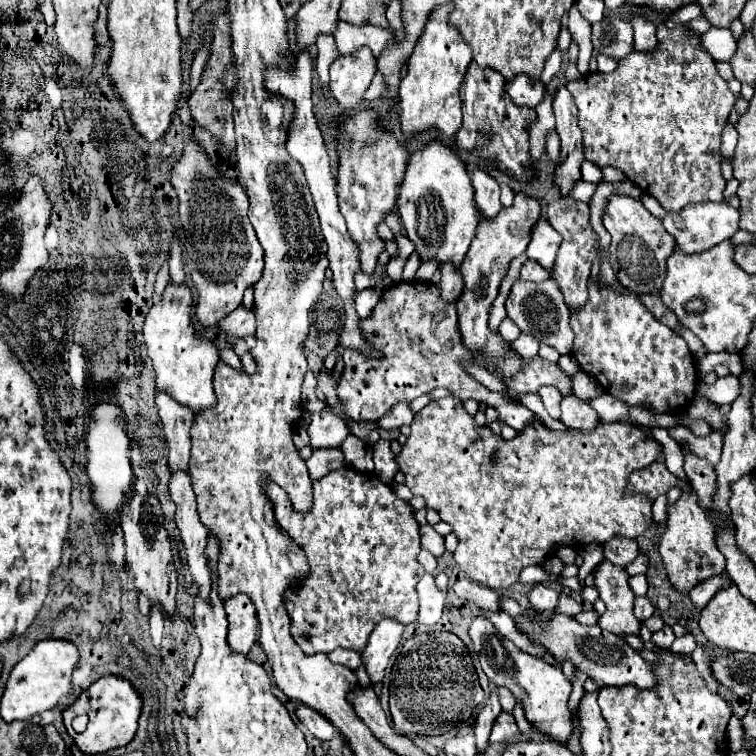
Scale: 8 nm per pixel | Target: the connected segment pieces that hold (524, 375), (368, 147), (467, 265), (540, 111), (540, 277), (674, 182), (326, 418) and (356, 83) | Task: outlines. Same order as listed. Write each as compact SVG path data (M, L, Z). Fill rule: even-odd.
M535 356L531 362L525 362L521 358L519 372L511 378L501 378L501 380L507 386L507 392L505 392L507 398L515 402L521 394L527 394L527 392L537 394L541 386L555 386L561 390L563 396L571 394L571 378L559 368L559 364L547 362L539 356Z
M363 110L345 118L343 126L337 128L339 144L337 152L341 156L337 172L337 196L339 208L347 222L347 232L355 244L359 244L361 272L373 274L377 266L377 256L385 248L377 234L377 224L385 220L385 214L393 210L397 200L397 188L405 174L405 164L409 152L389 134L379 122L373 110Z
M515 196L513 206L503 208L499 212L499 216L495 216L493 220L481 218L477 236L475 236L469 252L465 254L465 260L459 266L459 272L463 276L463 292L461 292L459 300L455 302L455 308L459 314L461 340L463 340L463 346L469 348L477 356L479 364L487 372L493 372L493 374L495 374L497 360L503 360L513 346L499 332L489 328L489 308L491 308L495 296L499 294L499 284L509 268L509 262L515 256L525 252L527 242L531 240L531 228L539 220L539 214L541 214L541 206L535 198Z
M548 92L545 100L535 108L537 122L531 126L531 156L533 160L539 160L545 154L545 134L555 128L555 116L553 116L552 97Z
M527 260L521 268L521 278L523 280L531 280L531 282L543 282L543 280L549 280L551 278L551 272L543 266L539 266L537 262L533 260Z
M665 24L657 26L657 38L659 38L659 48L655 52L633 52L631 56L625 56L619 66L609 72L591 72L585 78L577 80L577 82L569 82L567 88L579 108L579 128L583 132L583 148L585 148L585 158L597 166L613 166L619 168L633 184L637 184L639 188L643 188L645 192L649 192L651 196L655 196L661 206L669 212L679 212L683 210L687 204L697 204L697 202L721 202L723 200L723 188L725 188L725 180L721 176L721 156L719 156L719 146L721 146L721 132L723 126L727 124L727 116L735 106L735 94L729 90L727 82L717 74L715 70L715 60L699 46L699 38L697 34L685 32L683 26L677 26L673 30L669 30Z
M325 408L319 414L313 414L313 420L307 428L309 432L309 446L313 450L319 448L337 448L347 438L349 428L343 418L339 418L333 410Z
M359 48L347 56L335 58L329 66L331 96L341 108L355 108L375 76L375 56L369 48Z

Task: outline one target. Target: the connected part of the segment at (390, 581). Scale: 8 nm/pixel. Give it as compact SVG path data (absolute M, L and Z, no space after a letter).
M349 466L339 468L339 470L335 470L335 472L329 472L323 480L315 480L315 482L313 482L313 510L311 510L309 514L295 512L295 510L291 508L291 502L289 502L287 494L285 494L277 484L269 484L269 482L267 482L265 486L267 486L267 488L265 488L265 490L267 490L267 496L271 498L271 502L273 502L273 506L275 506L275 518L277 518L277 522L279 522L279 526L281 526L287 534L291 534L291 538L305 550L307 560L309 560L309 566L311 566L309 578L305 578L299 588L287 592L287 610L289 610L289 616L291 616L291 620L293 620L293 622L291 622L291 634L293 634L295 642L301 646L301 650L303 650L305 654L309 654L309 656L311 656L311 654L319 654L319 652L327 654L327 652L331 652L331 650L335 650L335 648L345 648L345 650L361 652L361 650L367 646L369 634L373 632L373 628L377 626L379 620L383 620L383 618L393 618L393 620L399 620L401 624L411 624L411 622L417 620L419 598L417 598L415 586L417 586L419 578L425 574L423 566L417 562L417 554L421 552L421 544L419 544L419 524L417 524L417 520L413 518L413 508L411 508L405 500L399 500L399 498L395 496L395 492L391 490L389 484L383 484L375 474L363 474L363 472L357 472L357 470L349 468Z

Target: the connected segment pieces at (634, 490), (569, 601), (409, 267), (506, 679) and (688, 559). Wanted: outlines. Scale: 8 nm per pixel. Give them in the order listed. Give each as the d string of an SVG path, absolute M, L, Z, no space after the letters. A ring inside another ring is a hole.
M655 462L629 476L627 494L647 494L649 500L657 500L661 494L667 494L675 486L683 492L691 490L689 482L673 476L663 462Z
M559 594L559 604L557 604L557 608L555 608L555 614L567 614L567 616L575 616L575 614L579 614L581 612L581 608L579 608L578 603L569 596L569 594Z
M411 254L409 260L407 260L407 264L405 264L405 270L403 270L403 276L401 276L401 278L403 278L403 280L413 280L419 264L421 264L419 256L417 256L417 254Z
M477 616L473 620L473 624L469 628L469 636L473 640L475 652L479 656L481 668L487 674L487 678L493 684L509 688L515 694L515 698L523 704L525 718L531 726L535 726L537 730L547 734L553 742L567 744L569 736L571 736L571 716L569 716L569 708L567 708L571 684L563 676L561 668L549 666L541 658L521 652L511 640L503 638L491 622L487 622L481 616Z
M695 492L681 494L681 498L669 508L667 532L659 542L659 554L671 586L681 594L689 594L695 584L709 580L725 570L725 556L715 544L715 526L711 524L707 512L697 504Z

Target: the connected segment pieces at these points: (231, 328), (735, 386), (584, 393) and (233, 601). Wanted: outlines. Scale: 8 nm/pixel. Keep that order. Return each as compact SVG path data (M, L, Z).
M243 306L225 316L219 322L219 332L231 338L247 338L255 334L255 316L251 310L245 310Z
M729 374L725 378L717 378L717 382L713 386L699 382L695 390L697 390L695 396L705 398L717 406L723 406L723 404L731 404L739 396L739 380L737 380L737 376Z
M581 370L573 376L572 392L579 400L583 400L583 402L589 404L589 402L595 400L597 396L601 396L604 389L593 376L589 376Z
M243 594L233 596L225 602L225 612L229 620L227 644L233 652L249 654L251 646L257 642L257 618L251 600Z

